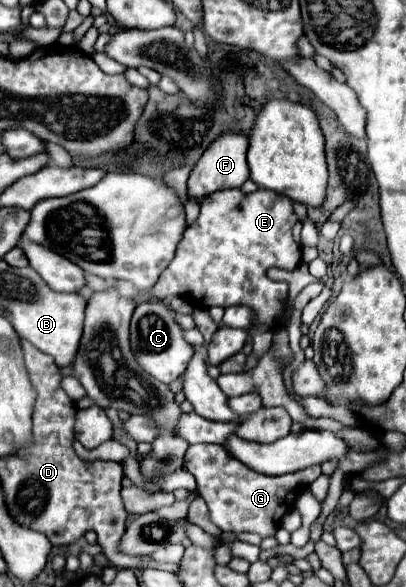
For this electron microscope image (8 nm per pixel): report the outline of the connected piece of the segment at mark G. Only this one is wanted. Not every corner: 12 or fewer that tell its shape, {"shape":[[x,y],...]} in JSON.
{"shape":[[188,446],[210,518],[224,532],[274,536],[310,466],[264,476],[224,446]]}

